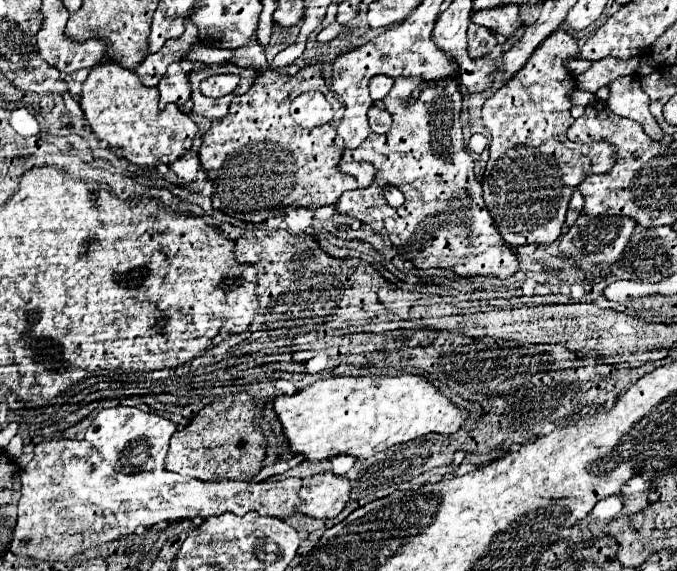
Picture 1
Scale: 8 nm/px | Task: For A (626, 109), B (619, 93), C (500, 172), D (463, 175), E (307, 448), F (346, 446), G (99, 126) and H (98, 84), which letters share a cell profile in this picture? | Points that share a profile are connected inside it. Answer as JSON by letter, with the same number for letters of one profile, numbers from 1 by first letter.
{"A":1,"B":1,"C":2,"D":3,"E":4,"F":4,"G":5,"H":5}

